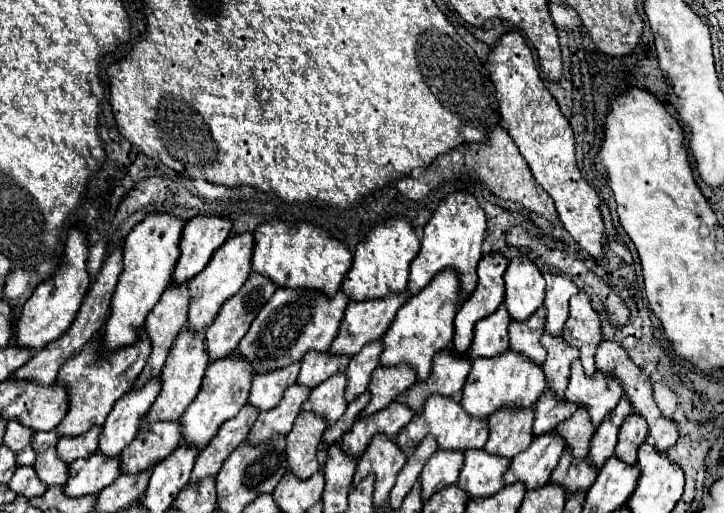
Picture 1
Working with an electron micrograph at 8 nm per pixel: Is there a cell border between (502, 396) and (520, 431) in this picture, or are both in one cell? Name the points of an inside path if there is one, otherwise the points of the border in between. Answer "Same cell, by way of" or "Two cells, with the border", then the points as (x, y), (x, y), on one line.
Two cells, with the border (486, 420), (491, 415), (494, 415), (497, 411), (500, 410), (525, 410), (534, 408)

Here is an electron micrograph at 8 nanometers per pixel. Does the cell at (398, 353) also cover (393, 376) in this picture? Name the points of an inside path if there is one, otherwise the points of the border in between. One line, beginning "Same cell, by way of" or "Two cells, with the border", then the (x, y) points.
Two cells, with the border (380, 366), (411, 366), (412, 370), (415, 370), (416, 373), (416, 382)

